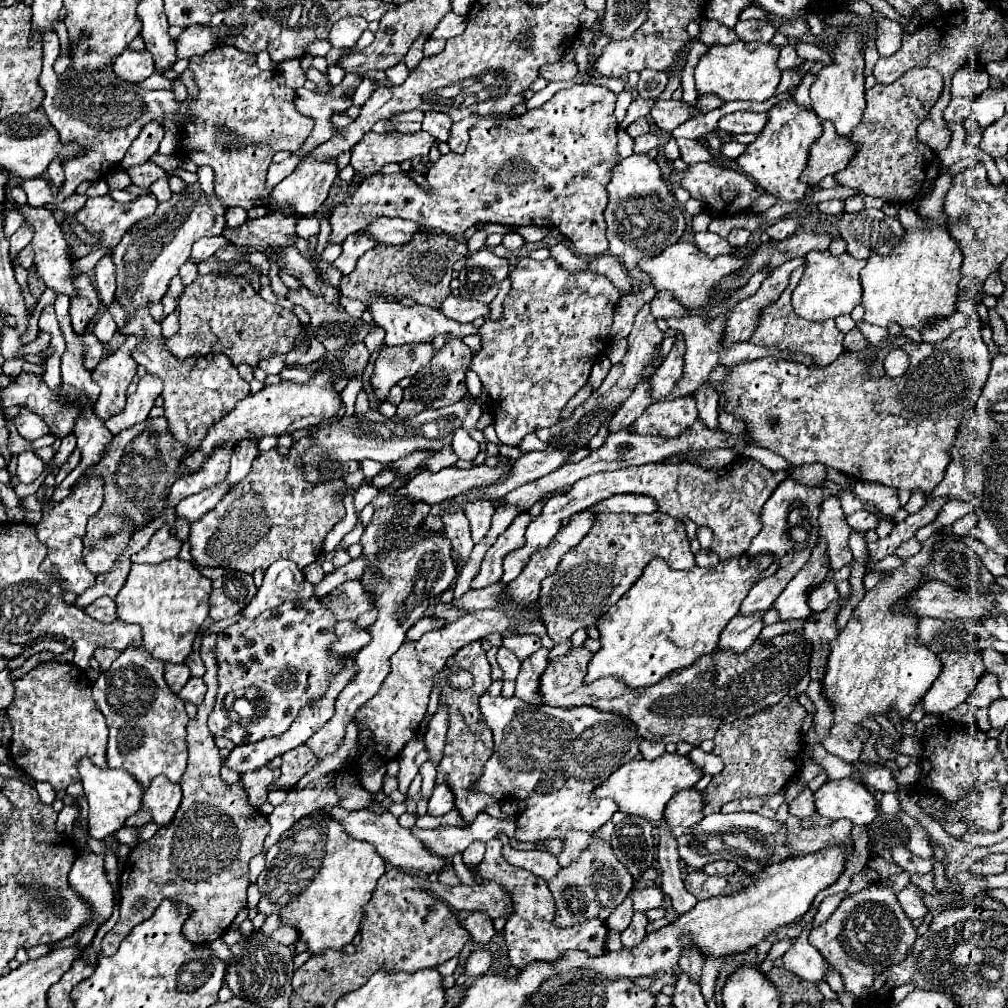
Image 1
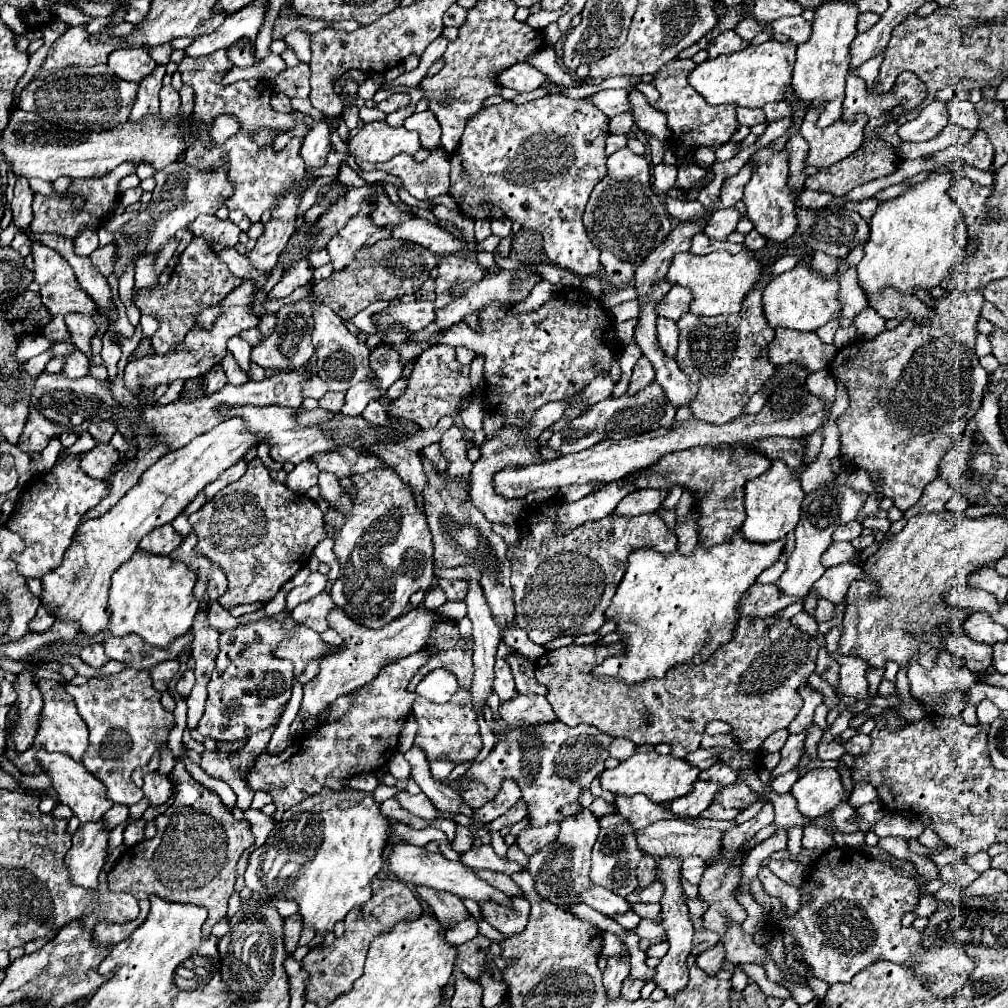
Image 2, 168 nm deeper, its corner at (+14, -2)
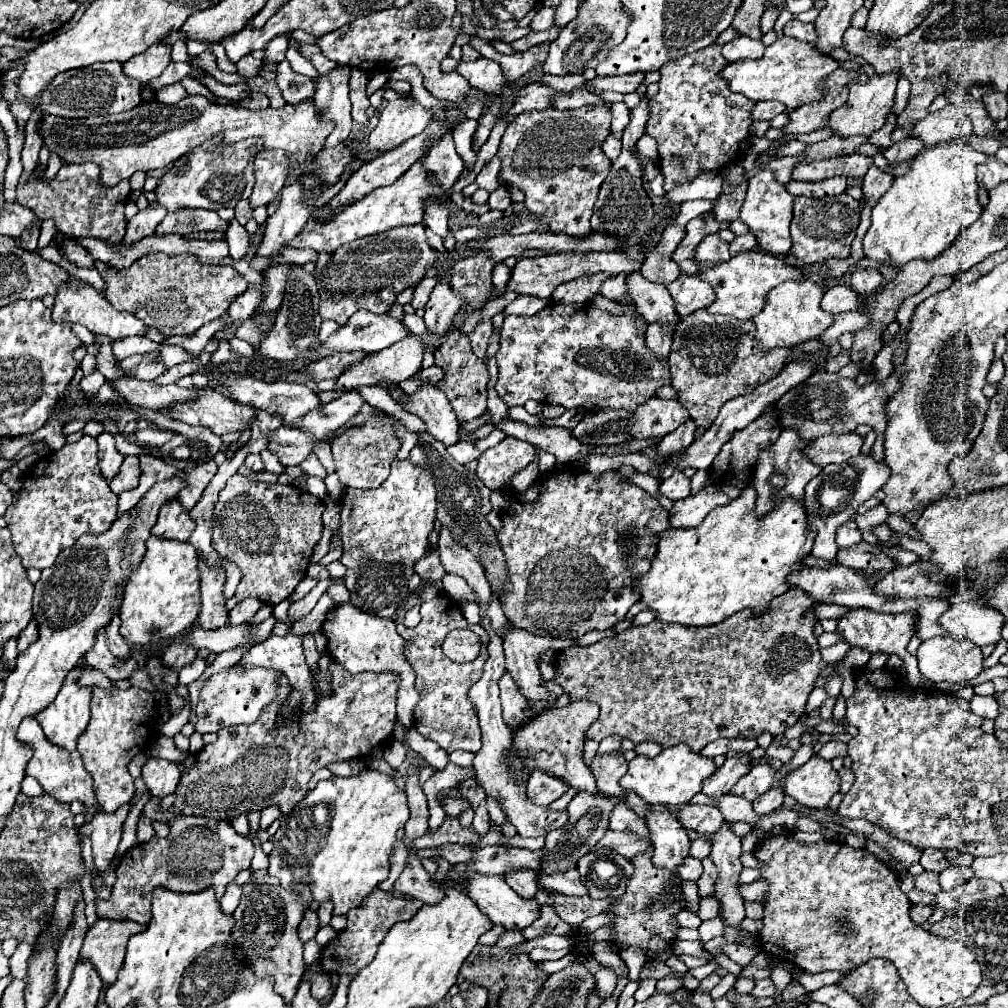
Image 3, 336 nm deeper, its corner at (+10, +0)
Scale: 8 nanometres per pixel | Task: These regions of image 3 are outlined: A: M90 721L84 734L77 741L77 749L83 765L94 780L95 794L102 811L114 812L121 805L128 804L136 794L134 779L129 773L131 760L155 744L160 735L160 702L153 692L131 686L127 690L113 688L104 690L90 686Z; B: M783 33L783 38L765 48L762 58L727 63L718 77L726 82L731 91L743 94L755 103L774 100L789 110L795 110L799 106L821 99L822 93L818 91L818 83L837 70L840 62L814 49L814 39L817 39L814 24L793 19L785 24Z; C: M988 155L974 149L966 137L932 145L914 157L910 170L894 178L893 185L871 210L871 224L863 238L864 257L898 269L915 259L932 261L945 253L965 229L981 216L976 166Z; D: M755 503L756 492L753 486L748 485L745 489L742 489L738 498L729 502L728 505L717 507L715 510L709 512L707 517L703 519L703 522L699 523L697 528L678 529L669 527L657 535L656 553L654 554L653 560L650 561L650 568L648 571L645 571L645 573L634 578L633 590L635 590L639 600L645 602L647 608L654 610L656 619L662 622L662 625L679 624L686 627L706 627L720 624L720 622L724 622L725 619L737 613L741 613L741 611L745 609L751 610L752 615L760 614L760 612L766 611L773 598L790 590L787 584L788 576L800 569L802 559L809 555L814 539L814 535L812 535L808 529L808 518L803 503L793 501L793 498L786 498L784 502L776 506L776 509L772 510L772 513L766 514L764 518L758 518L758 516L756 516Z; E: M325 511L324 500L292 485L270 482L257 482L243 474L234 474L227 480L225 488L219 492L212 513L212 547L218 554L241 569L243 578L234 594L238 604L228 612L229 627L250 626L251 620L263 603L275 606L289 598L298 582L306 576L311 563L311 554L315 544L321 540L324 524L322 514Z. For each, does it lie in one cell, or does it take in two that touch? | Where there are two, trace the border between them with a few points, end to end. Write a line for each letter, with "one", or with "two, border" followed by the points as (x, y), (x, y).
A: one
B: two, border (784, 36), (787, 35), (813, 43)
C: one
D: one
E: two, border (238, 602), (246, 597), (256, 597), (262, 603)

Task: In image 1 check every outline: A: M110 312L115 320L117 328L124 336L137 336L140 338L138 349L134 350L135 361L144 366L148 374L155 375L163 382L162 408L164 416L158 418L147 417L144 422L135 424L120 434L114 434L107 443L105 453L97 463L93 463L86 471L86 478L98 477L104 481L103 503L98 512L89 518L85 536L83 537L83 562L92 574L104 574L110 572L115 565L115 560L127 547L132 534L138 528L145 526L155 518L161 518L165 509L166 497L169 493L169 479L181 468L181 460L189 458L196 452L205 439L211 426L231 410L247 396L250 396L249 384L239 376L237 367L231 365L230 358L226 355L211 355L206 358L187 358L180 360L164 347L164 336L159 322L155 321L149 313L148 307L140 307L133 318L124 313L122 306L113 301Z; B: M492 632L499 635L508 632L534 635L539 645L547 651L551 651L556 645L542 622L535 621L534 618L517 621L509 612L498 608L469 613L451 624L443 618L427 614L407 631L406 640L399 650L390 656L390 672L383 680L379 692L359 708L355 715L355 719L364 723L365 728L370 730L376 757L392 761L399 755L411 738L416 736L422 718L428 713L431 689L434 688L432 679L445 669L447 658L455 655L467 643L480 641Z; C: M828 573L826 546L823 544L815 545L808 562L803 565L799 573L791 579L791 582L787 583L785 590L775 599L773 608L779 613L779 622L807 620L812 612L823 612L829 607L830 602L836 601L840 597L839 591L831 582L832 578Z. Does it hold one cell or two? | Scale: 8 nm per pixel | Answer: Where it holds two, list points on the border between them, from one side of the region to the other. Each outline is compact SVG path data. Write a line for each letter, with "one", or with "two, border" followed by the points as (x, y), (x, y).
A: two, border (164, 416), (170, 434), (184, 446), (181, 454), (182, 459)
B: two, border (447, 624), (439, 629), (434, 628), (426, 631), (417, 639), (406, 640)
C: two, border (828, 576), (805, 595), (807, 604), (812, 611)

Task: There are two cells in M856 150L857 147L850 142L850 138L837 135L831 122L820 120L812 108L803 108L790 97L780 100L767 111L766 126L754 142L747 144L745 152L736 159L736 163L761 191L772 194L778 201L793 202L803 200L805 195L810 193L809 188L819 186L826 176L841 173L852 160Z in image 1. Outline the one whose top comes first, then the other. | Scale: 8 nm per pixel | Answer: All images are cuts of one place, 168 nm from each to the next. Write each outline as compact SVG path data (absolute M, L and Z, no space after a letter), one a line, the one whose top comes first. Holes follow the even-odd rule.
M793 97L780 100L767 111L767 123L756 140L747 144L745 152L736 163L752 182L763 192L772 194L778 201L803 200L808 195L807 184L800 182L800 176L809 156L813 142L822 134L822 120L816 117L812 108L803 108Z
M822 121L822 134L813 142L800 182L817 187L823 178L841 173L852 160L857 147L850 138L837 135L831 122Z

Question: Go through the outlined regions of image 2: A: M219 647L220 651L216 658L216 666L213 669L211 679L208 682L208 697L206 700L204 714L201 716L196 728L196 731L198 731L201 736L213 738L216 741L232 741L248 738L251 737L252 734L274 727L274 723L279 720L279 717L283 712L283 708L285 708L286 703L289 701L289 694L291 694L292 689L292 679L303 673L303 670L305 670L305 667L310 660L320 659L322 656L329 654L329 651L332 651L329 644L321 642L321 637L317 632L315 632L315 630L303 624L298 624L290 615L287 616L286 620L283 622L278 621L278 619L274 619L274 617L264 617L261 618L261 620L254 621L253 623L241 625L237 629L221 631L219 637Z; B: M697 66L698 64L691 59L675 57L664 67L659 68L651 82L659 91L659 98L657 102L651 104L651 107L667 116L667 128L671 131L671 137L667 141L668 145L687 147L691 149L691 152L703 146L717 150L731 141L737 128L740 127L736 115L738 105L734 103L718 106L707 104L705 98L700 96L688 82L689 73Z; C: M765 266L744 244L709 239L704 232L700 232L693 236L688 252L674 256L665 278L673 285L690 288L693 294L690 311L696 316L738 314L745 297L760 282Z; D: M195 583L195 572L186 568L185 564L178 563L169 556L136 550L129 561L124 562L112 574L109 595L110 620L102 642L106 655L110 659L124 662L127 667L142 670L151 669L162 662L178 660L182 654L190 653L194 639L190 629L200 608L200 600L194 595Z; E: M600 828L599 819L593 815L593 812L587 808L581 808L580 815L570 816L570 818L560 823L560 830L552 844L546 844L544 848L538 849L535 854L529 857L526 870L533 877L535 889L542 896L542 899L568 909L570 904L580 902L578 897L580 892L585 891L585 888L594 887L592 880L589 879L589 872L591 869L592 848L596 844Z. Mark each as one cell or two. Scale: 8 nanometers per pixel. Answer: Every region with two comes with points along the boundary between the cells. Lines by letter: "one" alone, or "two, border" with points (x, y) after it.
A: two, border (298, 624), (272, 649), (272, 653), (276, 657), (285, 658), (292, 664), (294, 676)
B: one
C: two, border (746, 250), (741, 250), (737, 253), (718, 250), (706, 254), (695, 254), (688, 251)
D: two, border (189, 631), (177, 636), (166, 647), (146, 642), (136, 633), (118, 636), (107, 632)
E: one

